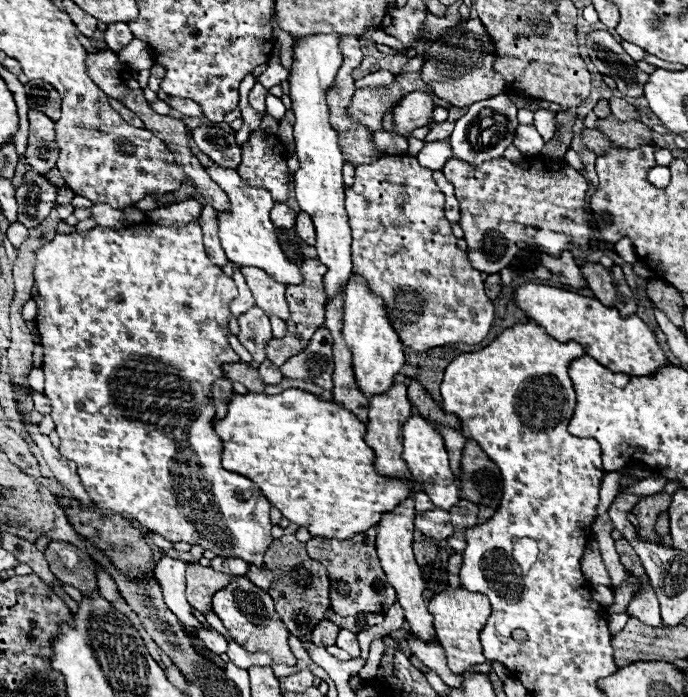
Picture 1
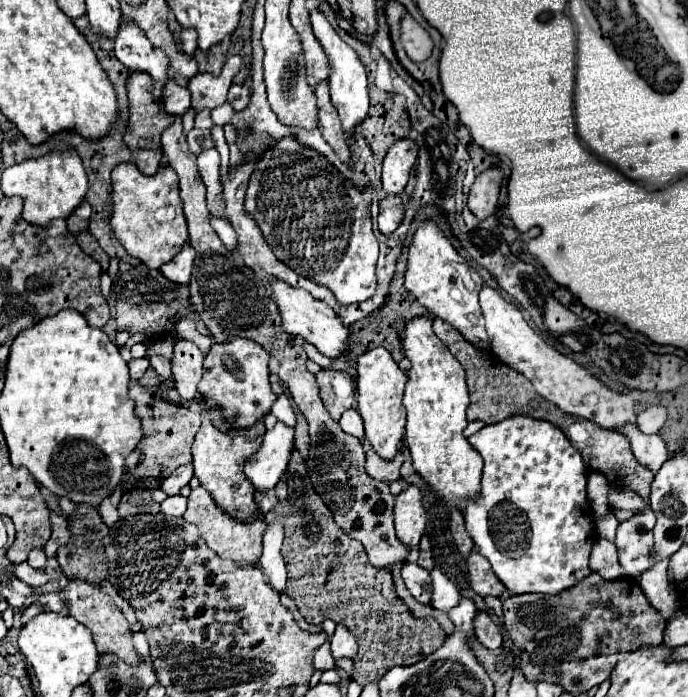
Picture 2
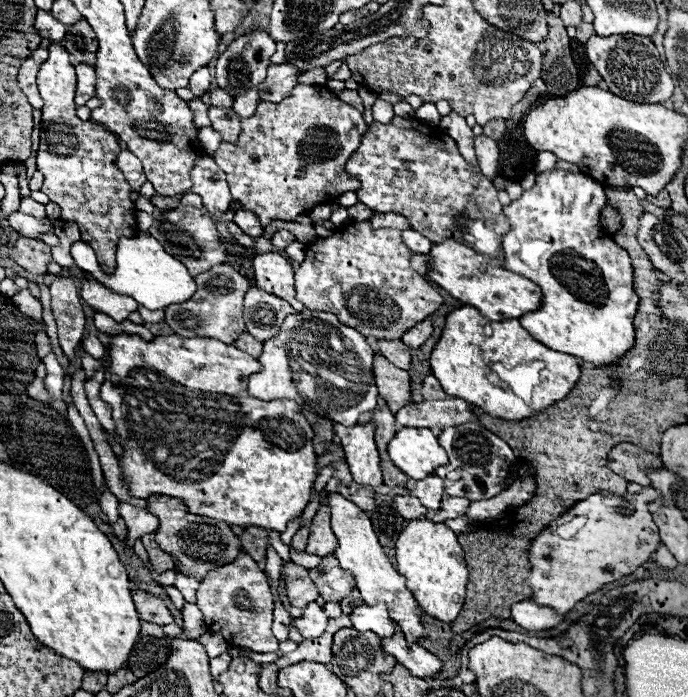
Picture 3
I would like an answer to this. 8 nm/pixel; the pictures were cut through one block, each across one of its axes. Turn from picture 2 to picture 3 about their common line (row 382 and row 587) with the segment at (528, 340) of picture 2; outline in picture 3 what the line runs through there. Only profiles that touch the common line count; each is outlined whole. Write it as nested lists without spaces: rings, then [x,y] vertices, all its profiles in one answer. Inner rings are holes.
[[[642,488],[638,494],[624,494],[616,496],[612,492],[596,492],[588,496],[582,502],[576,502],[564,516],[560,516],[554,524],[548,526],[548,540],[532,540],[530,544],[530,586],[532,586],[532,600],[538,602],[540,606],[550,606],[558,614],[568,614],[580,600],[584,600],[588,594],[598,592],[602,586],[616,582],[624,576],[630,576],[636,568],[640,568],[644,562],[652,558],[652,554],[660,546],[658,538],[658,526],[652,522],[652,514],[648,510],[648,504],[660,498],[660,492],[654,488]],[[576,516],[586,516],[586,524],[576,532],[574,538],[564,540],[556,534],[556,528],[564,522],[570,522]]]

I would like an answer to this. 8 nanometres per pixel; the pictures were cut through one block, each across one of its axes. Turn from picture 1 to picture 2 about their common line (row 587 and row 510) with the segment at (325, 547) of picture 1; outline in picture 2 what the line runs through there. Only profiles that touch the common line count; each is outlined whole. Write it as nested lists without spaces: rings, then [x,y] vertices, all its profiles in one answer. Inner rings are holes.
[[[174,116],[174,122],[162,132],[162,150],[168,158],[168,164],[174,168],[180,180],[180,198],[184,202],[184,216],[188,222],[190,246],[196,250],[196,262],[192,268],[190,280],[190,300],[194,310],[198,310],[200,318],[208,326],[214,336],[214,342],[226,342],[230,338],[250,338],[262,346],[270,354],[270,372],[276,374],[290,390],[294,404],[304,414],[310,426],[310,456],[306,458],[308,474],[314,490],[326,502],[334,520],[346,534],[358,542],[368,552],[368,560],[374,568],[392,570],[396,564],[404,564],[408,556],[408,546],[404,546],[396,534],[392,524],[392,506],[394,496],[388,490],[388,482],[370,478],[364,470],[364,454],[362,442],[346,432],[342,432],[340,424],[332,420],[328,410],[324,408],[314,374],[306,370],[306,352],[302,350],[302,338],[286,334],[280,326],[280,314],[274,302],[268,296],[266,286],[258,278],[252,268],[248,268],[240,258],[236,258],[214,234],[214,228],[206,222],[208,206],[206,206],[206,186],[196,166],[196,156],[188,150],[186,134],[182,128],[182,116]]]

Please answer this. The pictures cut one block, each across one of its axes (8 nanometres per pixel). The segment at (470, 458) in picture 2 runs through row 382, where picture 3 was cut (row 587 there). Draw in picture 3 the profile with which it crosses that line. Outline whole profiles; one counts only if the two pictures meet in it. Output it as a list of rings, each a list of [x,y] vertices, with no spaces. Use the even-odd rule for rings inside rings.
[[[410,520],[396,540],[396,560],[398,560],[398,572],[406,578],[406,588],[414,594],[420,608],[428,616],[434,616],[442,622],[456,620],[456,616],[464,606],[466,584],[468,584],[468,570],[464,562],[464,552],[458,544],[458,536],[446,524],[434,524],[430,520]]]

